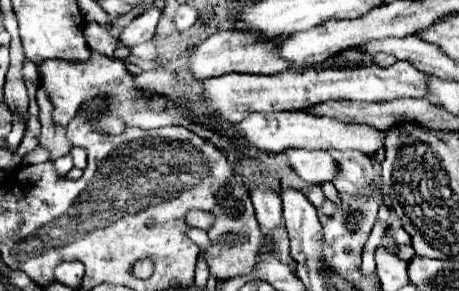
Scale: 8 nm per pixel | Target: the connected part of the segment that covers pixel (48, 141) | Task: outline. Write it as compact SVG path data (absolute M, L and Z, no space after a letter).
M37 90L37 104L41 108L39 120L41 120L41 126L43 126L41 136L39 136L39 144L51 152L51 160L57 160L59 156L69 154L71 144L65 138L65 128L53 124L53 116L51 116L53 114L53 104L47 98L49 96L47 96L45 90Z

